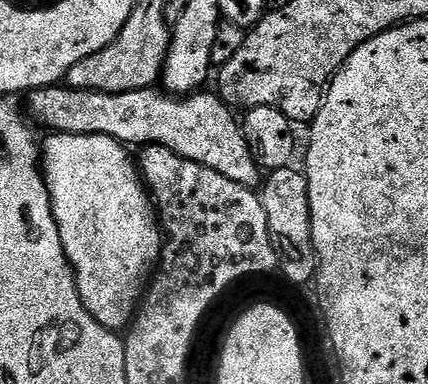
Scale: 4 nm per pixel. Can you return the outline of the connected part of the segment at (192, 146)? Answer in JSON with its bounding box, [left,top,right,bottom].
[28,85,260,188]

